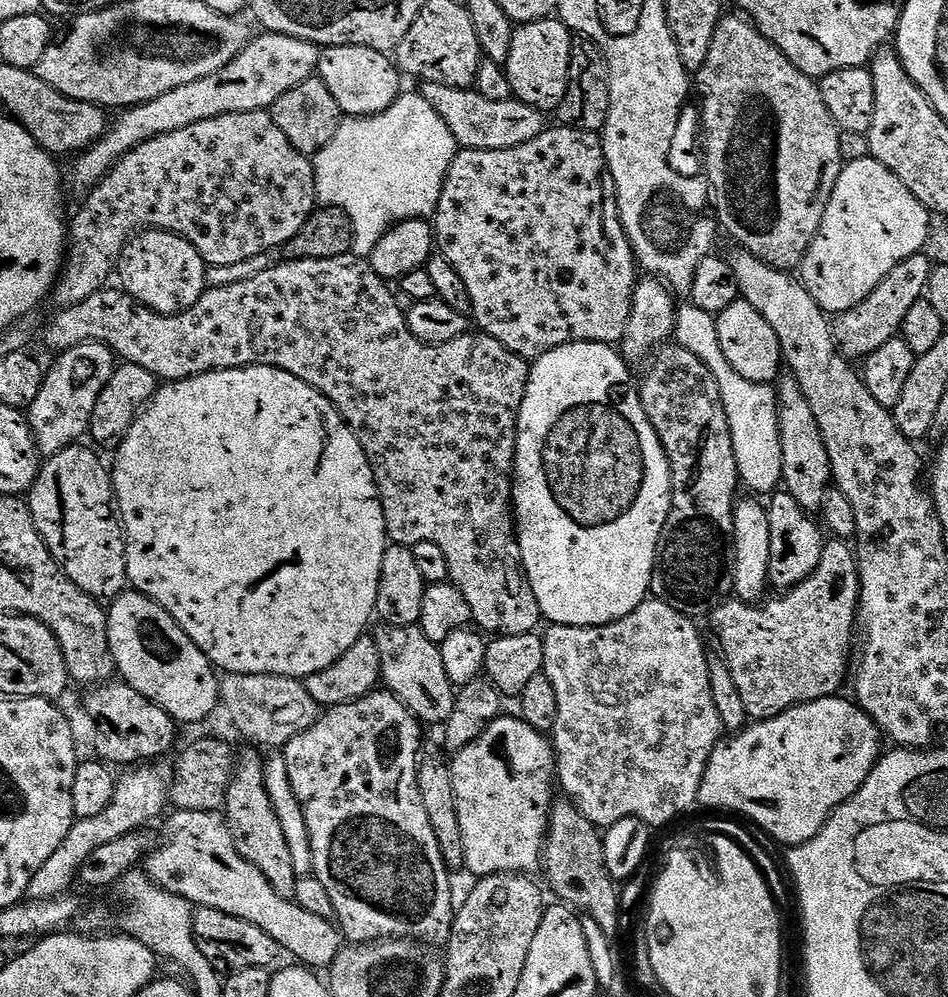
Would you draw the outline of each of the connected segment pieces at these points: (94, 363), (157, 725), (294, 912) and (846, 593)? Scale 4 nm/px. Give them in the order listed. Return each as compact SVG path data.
M83 344L71 348L69 352L59 353L55 360L56 365L47 369L38 396L26 409L26 419L36 439L37 453L44 458L56 456L83 441L80 439L85 439L94 402L98 402L98 394L102 394L114 371L114 353L105 344Z
M108 682L103 686L96 686L84 700L84 708L88 711L90 719L96 723L96 728L100 731L100 741L96 744L95 755L101 761L109 765L128 764L124 766L136 766L141 762L156 762L159 756L164 756L176 744L177 721L172 719L166 710L162 710L154 702L150 702L138 690L134 690L129 684L123 682Z
M173 811L162 830L162 836L166 842L156 845L149 851L144 860L144 872L153 884L158 885L167 892L183 898L193 907L220 910L232 917L242 918L259 929L265 930L274 938L276 944L287 953L296 956L299 963L314 970L324 970L331 967L334 958L342 946L342 940L337 927L329 920L318 918L310 911L302 910L295 901L281 898L270 886L265 876L252 863L246 862L238 854L228 837L229 828L223 813L210 811Z
M829 539L818 570L797 588L777 596L780 597L765 608L728 598L710 612L712 632L720 643L719 655L723 656L738 694L742 694L742 706L753 721L769 720L800 704L841 691L852 627L855 629L858 624L860 573L855 551L845 541Z

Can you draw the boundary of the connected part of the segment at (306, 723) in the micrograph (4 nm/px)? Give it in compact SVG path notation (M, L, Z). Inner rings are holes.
M229 672L219 677L220 704L222 712L232 719L232 724L252 744L261 744L264 748L283 749L298 734L302 734L316 721L318 706L314 698L306 690L303 680L296 680L292 676L271 676L270 674L234 674Z

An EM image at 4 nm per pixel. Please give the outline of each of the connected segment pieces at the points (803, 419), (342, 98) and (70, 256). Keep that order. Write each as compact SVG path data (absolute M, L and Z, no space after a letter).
M784 374L775 385L776 410L778 412L778 430L782 442L782 488L798 502L809 514L819 513L822 498L830 490L833 483L830 454L826 454L826 442L822 442L822 434L816 425L810 404L802 394L794 377Z
M366 46L326 48L320 54L318 78L326 82L326 90L334 94L345 117L377 116L382 114L402 94L402 73L391 55L370 50Z
M268 110L247 112L246 114L222 114L218 118L208 118L206 122L196 122L194 126L186 126L182 130L174 130L170 134L162 134L158 138L150 138L146 142L139 144L134 150L127 152L105 174L103 180L85 196L88 197L85 198L84 205L77 210L76 217L73 220L71 217L70 243L66 248L64 267L60 270L60 277L56 279L55 289L50 297L51 303L56 303L55 307L60 310L86 302L86 298L90 298L90 294L94 294L105 287L111 281L108 280L111 276L113 279L114 265L119 261L120 251L141 230L172 232L175 236L180 236L186 242L190 242L190 246L194 246L194 250L198 250L198 254L204 260L205 265L213 268L218 266L229 268L235 264L246 262L255 256L271 253L271 248L280 250L285 245L292 243L292 240L302 230L303 224L310 219L318 204L316 198L316 170L313 161L309 157L302 155L298 150L294 150L294 146L290 146L286 134L282 134L282 130L278 130L278 126L272 120L272 113Z

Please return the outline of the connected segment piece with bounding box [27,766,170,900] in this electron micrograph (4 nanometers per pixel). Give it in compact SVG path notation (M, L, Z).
M136 766L125 772L128 773L117 779L114 798L110 798L110 806L106 806L102 814L94 814L94 818L76 820L70 834L66 834L62 846L58 846L58 850L54 850L54 854L50 854L46 862L42 862L38 874L34 874L34 878L28 883L27 895L31 899L63 897L69 891L67 888L72 883L74 885L77 883L82 862L86 862L86 858L90 858L90 854L94 854L98 846L106 846L106 842L114 842L132 832L141 831L145 827L143 824L150 823L163 810L164 804L166 808L170 800L170 784L165 773L163 776L156 766Z

